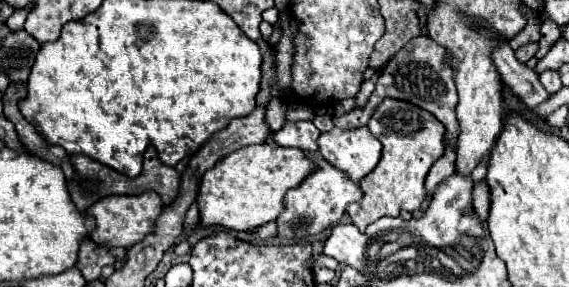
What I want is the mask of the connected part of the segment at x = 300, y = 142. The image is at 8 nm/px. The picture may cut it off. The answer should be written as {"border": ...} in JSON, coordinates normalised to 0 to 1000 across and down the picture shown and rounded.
{"border":[[[503,425],[499,446],[482,460],[478,495],[489,509],[510,509],[510,516],[527,516],[534,530],[555,530],[559,523],[559,474],[562,453],[545,425]]]}

